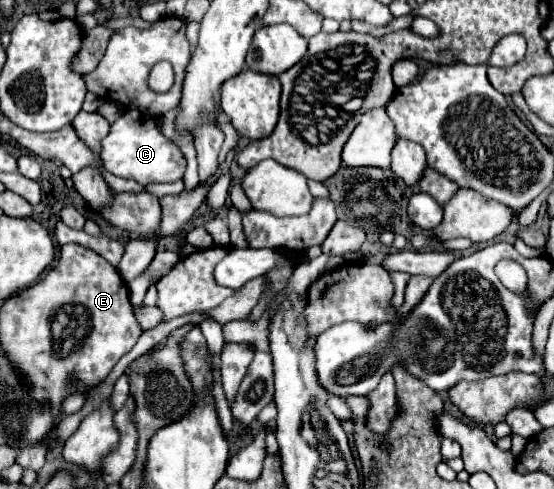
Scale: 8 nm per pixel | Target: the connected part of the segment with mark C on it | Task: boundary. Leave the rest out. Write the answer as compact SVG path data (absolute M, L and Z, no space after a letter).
M127 110L123 116L119 116L113 124L109 134L101 142L101 152L99 152L103 166L121 178L133 178L135 182L147 186L153 182L175 182L181 180L187 168L187 160L181 154L181 150L169 142L157 122L153 118L147 118L139 114L137 110Z

